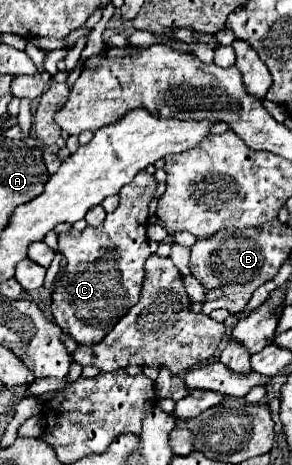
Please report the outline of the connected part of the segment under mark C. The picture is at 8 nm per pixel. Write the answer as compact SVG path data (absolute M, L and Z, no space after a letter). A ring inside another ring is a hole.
M140 172L130 184L126 184L120 190L120 204L118 208L106 216L106 220L92 228L88 226L82 232L72 232L72 234L60 234L60 250L66 258L66 272L60 280L60 286L56 286L52 294L52 316L54 322L70 334L76 344L98 344L104 340L104 336L110 332L112 326L120 322L120 316L128 312L140 296L142 290L142 280L144 280L144 262L148 260L150 246L146 238L146 226L148 226L148 202L152 200L156 190L156 180L148 172Z

